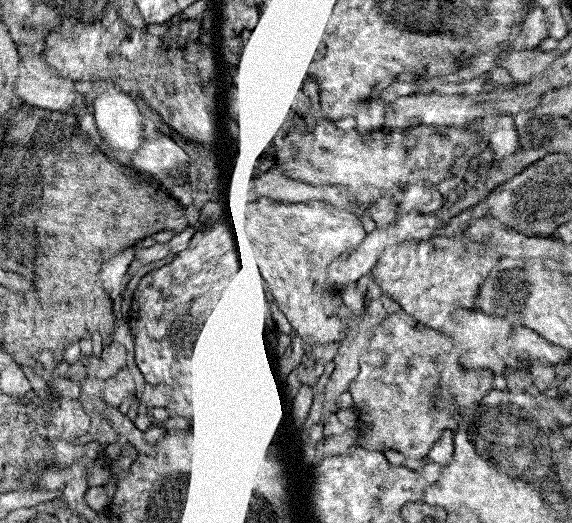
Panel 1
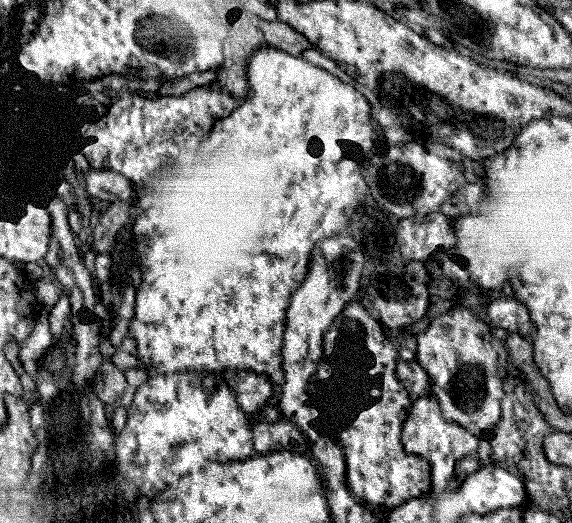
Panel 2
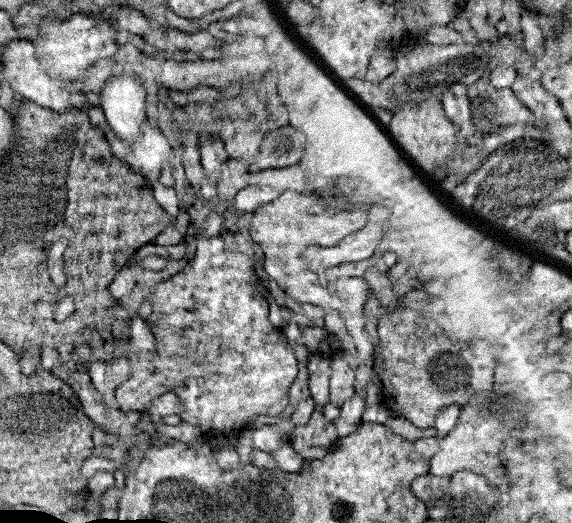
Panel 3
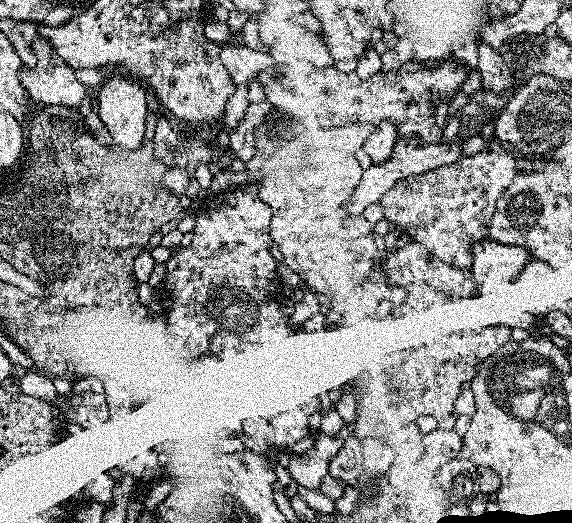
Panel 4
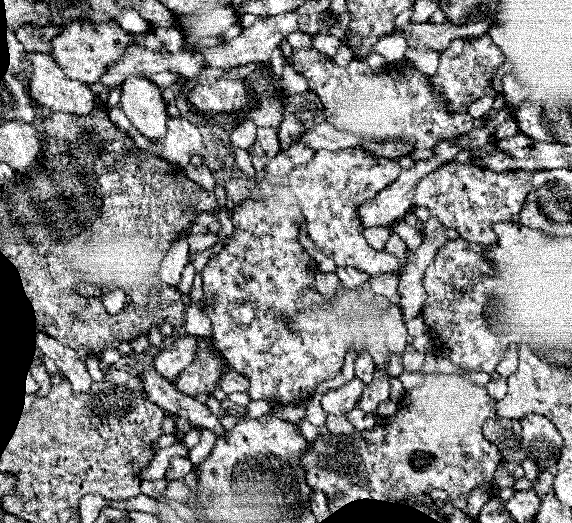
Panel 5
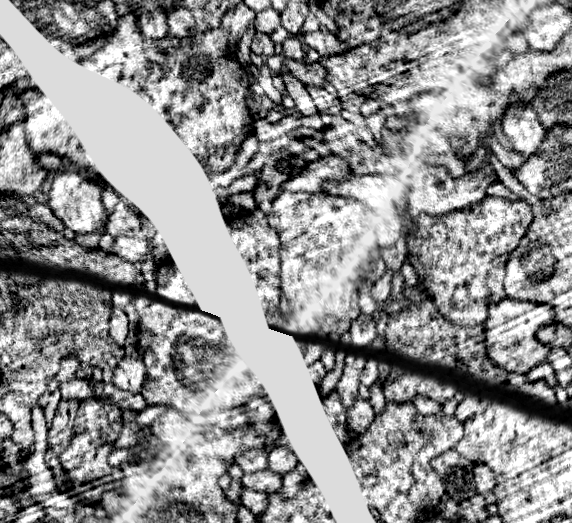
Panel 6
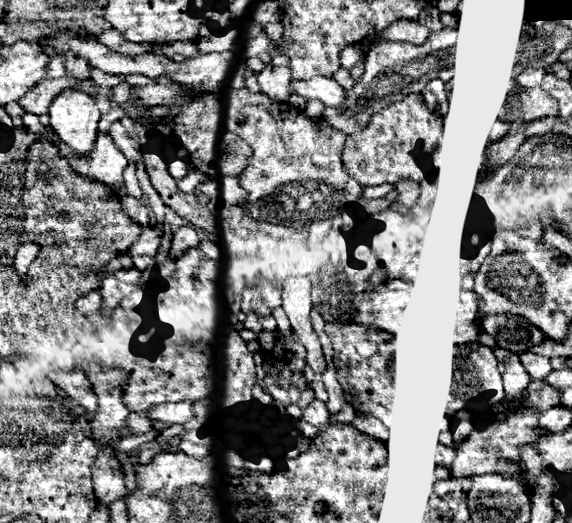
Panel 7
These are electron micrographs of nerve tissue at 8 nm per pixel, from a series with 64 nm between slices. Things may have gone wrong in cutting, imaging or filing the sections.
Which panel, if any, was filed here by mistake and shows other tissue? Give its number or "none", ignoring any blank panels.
2

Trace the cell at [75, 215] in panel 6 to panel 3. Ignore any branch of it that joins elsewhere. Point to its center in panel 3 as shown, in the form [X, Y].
[124, 99]

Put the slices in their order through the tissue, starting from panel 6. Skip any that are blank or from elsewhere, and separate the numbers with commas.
6, 4, 1, 5, 3, 7

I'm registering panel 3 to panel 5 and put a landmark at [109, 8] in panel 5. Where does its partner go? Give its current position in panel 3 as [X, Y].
[112, 6]

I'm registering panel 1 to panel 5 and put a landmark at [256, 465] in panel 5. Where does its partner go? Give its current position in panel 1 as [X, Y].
[175, 483]

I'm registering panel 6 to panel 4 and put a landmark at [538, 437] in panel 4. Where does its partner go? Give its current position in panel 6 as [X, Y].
[540, 427]

